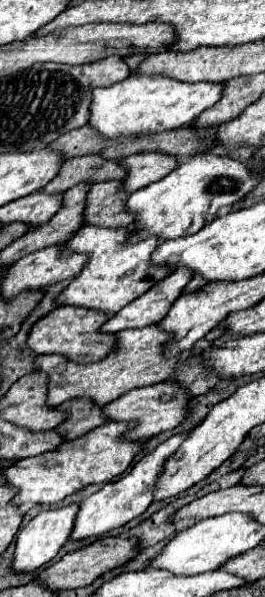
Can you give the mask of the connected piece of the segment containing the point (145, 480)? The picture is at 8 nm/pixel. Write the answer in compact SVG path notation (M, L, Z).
M181 432L177 436L171 436L169 440L161 442L153 452L149 452L147 456L143 456L127 476L119 478L117 482L107 482L101 490L97 490L93 496L85 498L81 502L81 510L75 518L75 526L71 532L71 538L79 540L79 538L89 538L89 536L99 536L105 534L113 528L123 526L125 522L137 518L139 514L143 514L147 510L147 506L153 502L153 492L157 488L157 480L161 476L161 468L165 466L165 460L169 454L175 452L175 448L181 446L181 442L189 436L189 432Z

